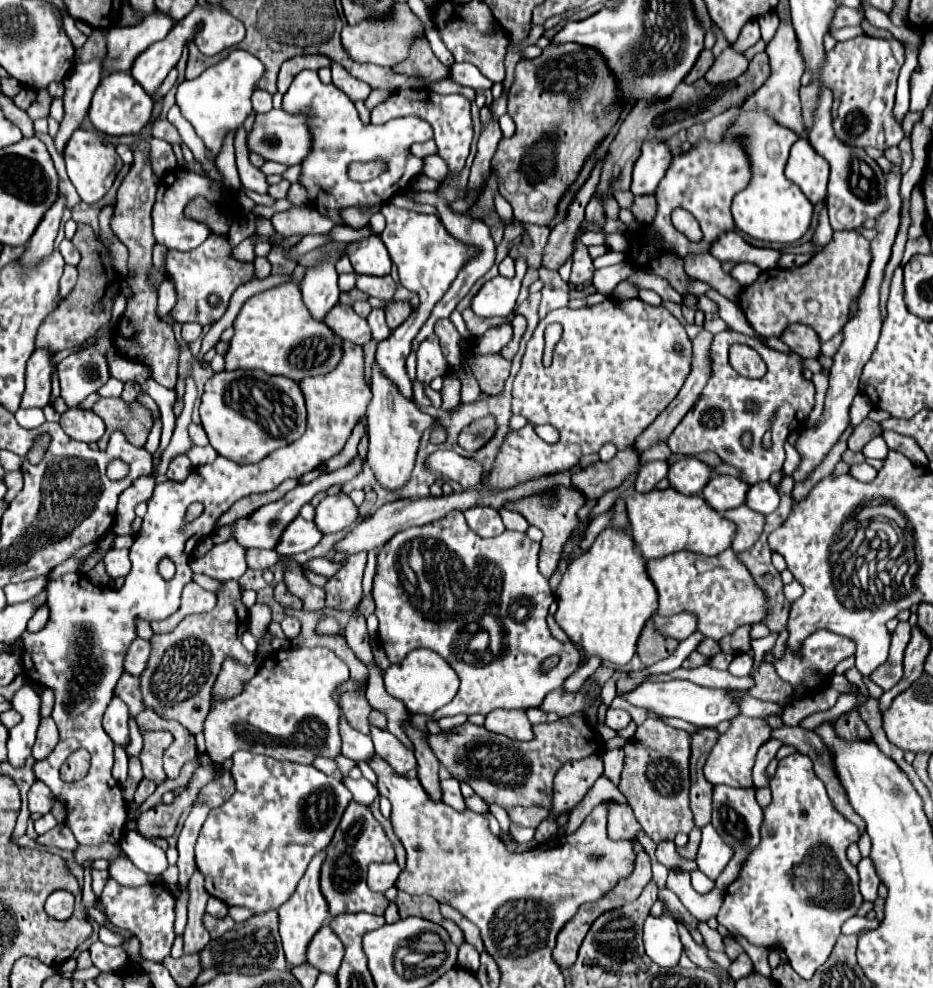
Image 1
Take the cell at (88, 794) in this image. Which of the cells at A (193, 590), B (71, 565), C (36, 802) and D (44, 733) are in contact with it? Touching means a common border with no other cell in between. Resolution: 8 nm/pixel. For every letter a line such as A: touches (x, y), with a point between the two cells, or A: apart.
A: touches (177, 609)
B: touches (65, 573)
C: touches (48, 787)
D: touches (57, 741)

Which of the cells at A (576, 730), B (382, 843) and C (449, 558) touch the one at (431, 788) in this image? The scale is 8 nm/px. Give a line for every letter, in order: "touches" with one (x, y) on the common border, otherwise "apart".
A: touches (431, 749)
B: apart
C: touches (416, 728)

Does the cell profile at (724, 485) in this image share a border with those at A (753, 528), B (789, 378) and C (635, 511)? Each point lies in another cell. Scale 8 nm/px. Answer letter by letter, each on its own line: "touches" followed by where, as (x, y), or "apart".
A: touches (733, 507)
B: touches (743, 481)
C: touches (710, 506)

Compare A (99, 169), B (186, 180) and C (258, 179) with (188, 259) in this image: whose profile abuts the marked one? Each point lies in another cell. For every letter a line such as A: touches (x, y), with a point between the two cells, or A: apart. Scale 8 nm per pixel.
A: apart
B: touches (190, 249)
C: apart

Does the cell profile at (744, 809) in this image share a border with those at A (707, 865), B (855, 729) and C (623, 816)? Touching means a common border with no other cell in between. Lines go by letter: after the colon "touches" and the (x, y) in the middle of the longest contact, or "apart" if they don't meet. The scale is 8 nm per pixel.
A: touches (726, 845)
B: apart
C: apart

